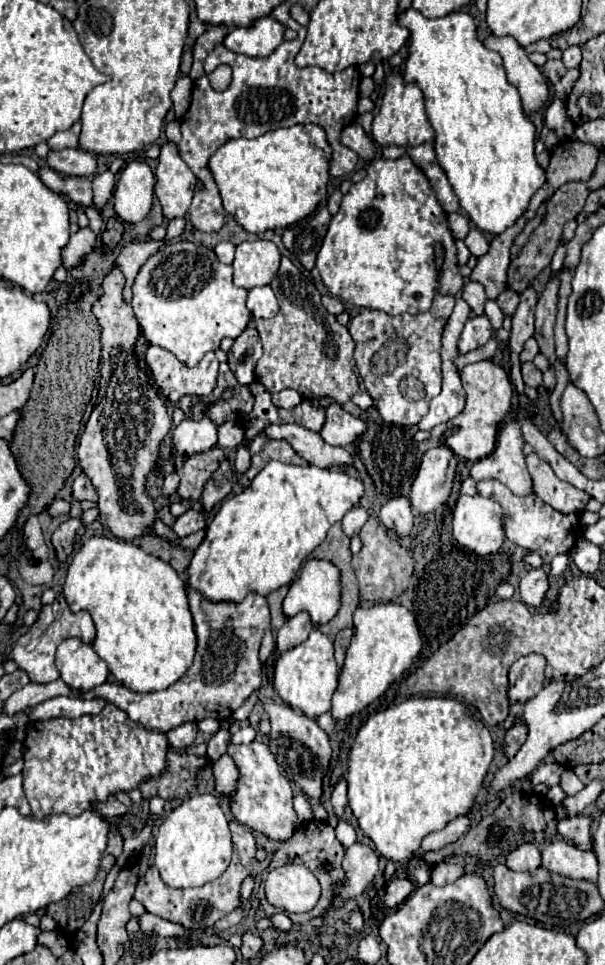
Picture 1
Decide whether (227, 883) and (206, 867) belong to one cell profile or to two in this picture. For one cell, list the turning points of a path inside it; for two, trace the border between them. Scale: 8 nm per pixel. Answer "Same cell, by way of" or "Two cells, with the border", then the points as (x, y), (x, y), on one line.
Two cells, with the border (152, 864), (156, 866), (162, 880), (170, 888), (199, 888), (208, 882), (213, 882), (228, 869), (233, 856), (233, 842), (229, 827), (230, 819)

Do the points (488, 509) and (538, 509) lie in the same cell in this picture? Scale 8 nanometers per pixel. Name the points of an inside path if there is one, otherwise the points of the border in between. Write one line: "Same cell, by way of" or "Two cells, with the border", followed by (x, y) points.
Two cells, with the border (477, 493), (480, 494), (480, 496), (493, 498), (494, 500), (496, 500), (497, 503), (501, 504), (502, 508), (504, 508), (506, 539)

